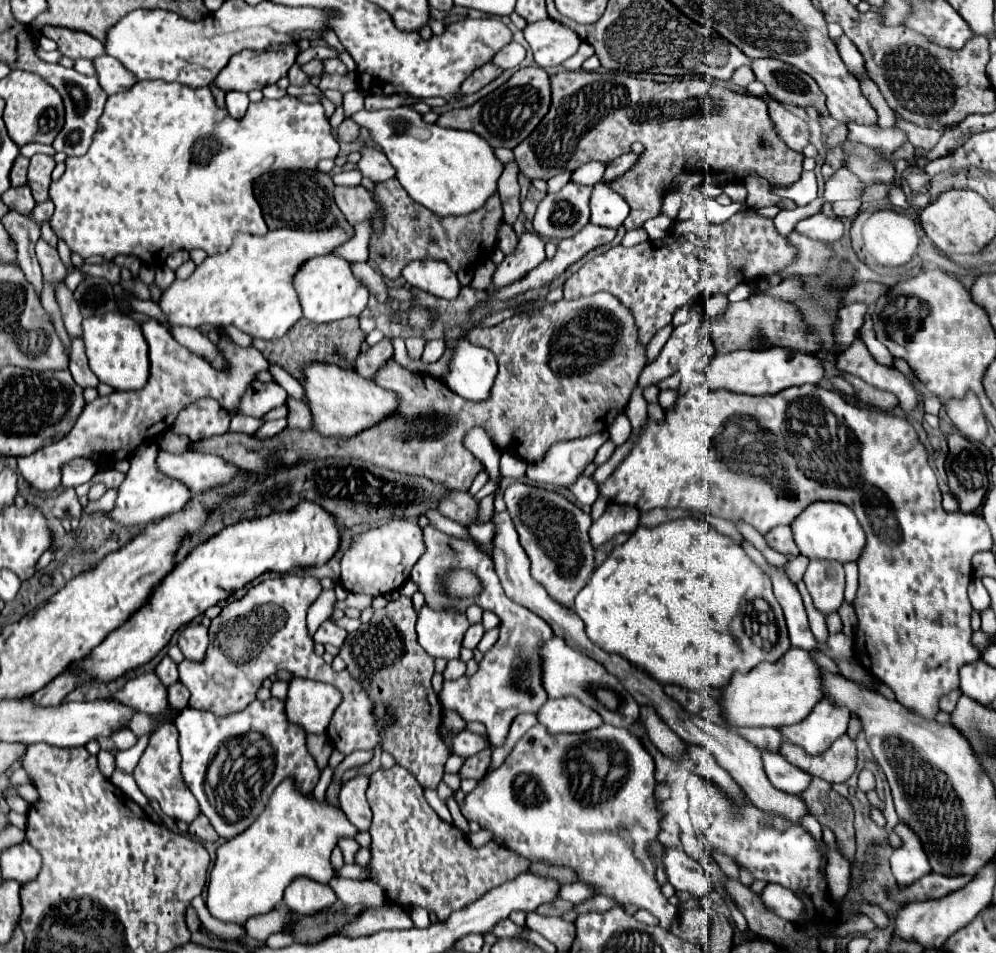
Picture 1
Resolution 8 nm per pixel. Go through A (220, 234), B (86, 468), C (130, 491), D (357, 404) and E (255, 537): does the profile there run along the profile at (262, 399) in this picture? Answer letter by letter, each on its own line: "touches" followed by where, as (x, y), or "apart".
A: apart
B: apart
C: apart
D: apart
E: apart

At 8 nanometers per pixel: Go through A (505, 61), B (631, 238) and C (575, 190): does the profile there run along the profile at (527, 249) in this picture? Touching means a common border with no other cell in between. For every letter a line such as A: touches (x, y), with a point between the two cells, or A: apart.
A: apart
B: apart
C: touches (539, 233)

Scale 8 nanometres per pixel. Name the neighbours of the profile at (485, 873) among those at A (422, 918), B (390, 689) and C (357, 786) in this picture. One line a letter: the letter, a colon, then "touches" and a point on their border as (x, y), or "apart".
A: touches (418, 906)
B: touches (412, 774)
C: touches (369, 803)

